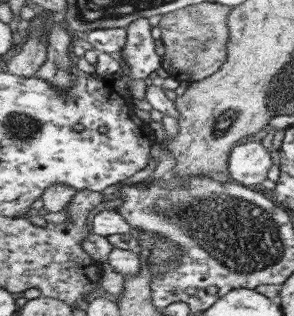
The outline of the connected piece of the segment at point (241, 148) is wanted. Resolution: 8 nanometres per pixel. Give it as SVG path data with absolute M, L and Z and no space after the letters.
M260 136L247 139L244 144L235 145L229 153L228 175L234 183L253 187L264 181L271 165L270 155L262 144Z

